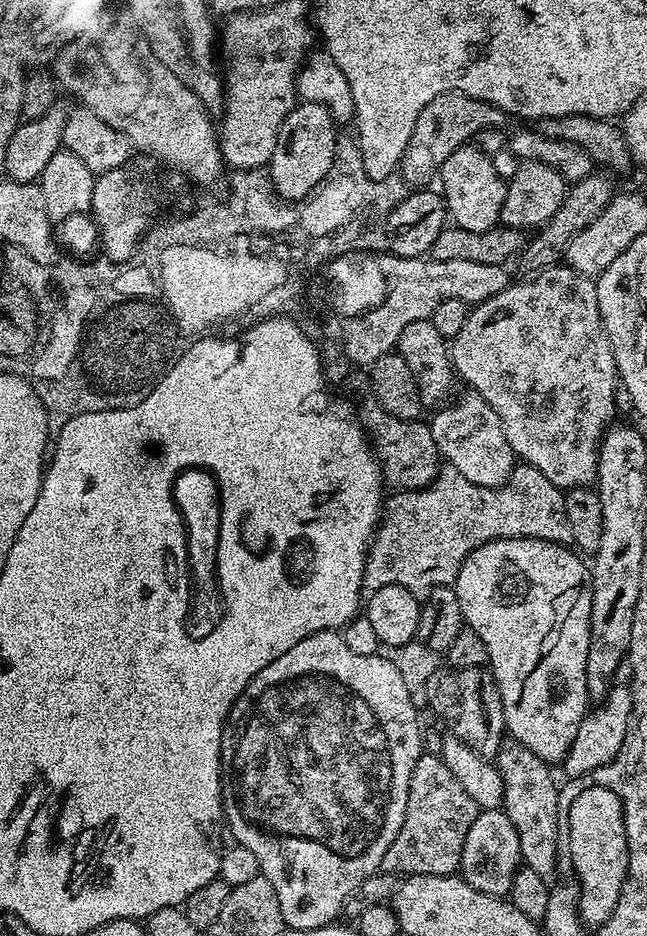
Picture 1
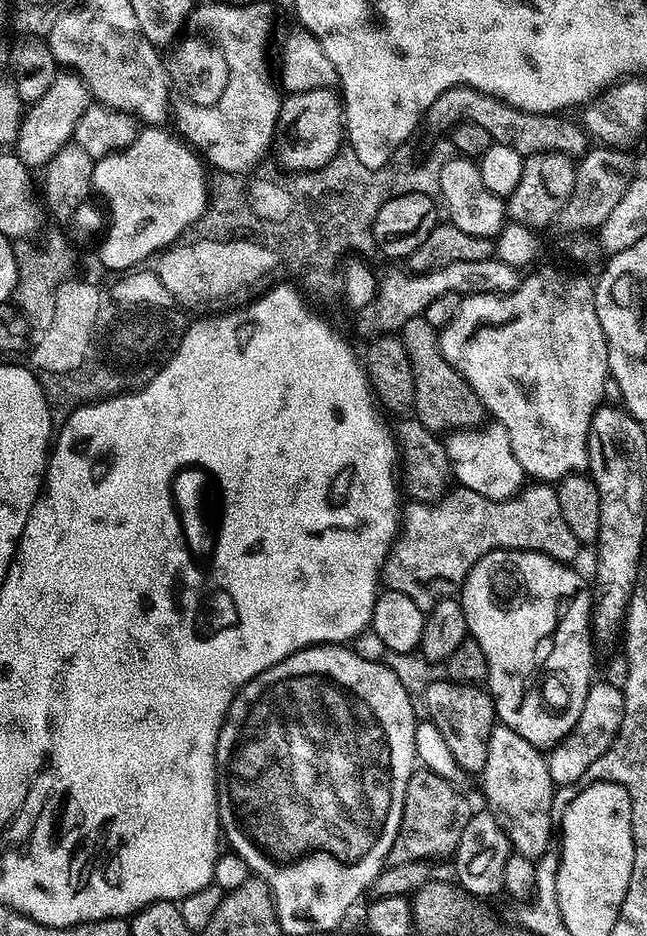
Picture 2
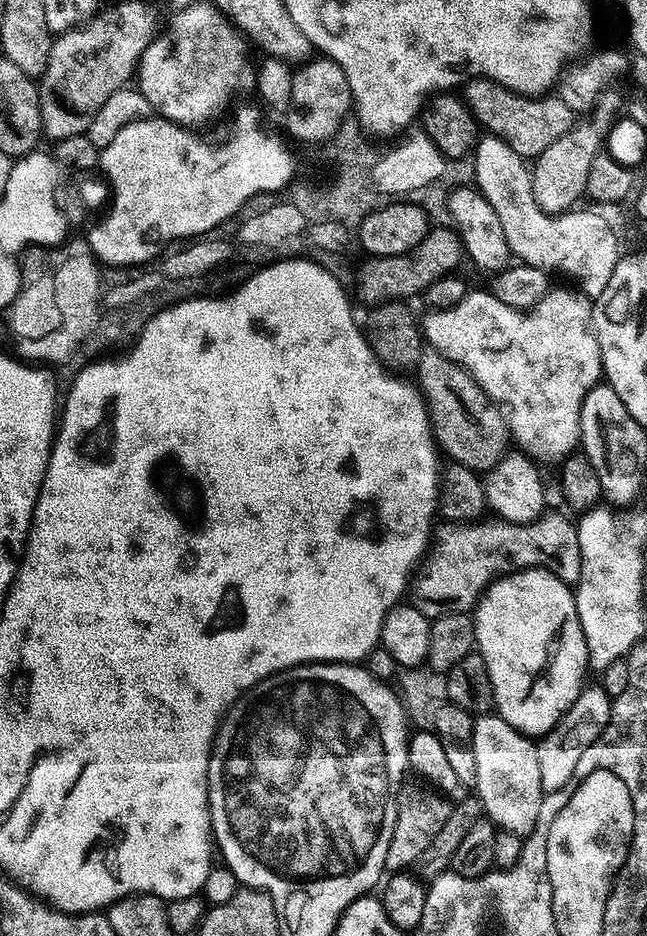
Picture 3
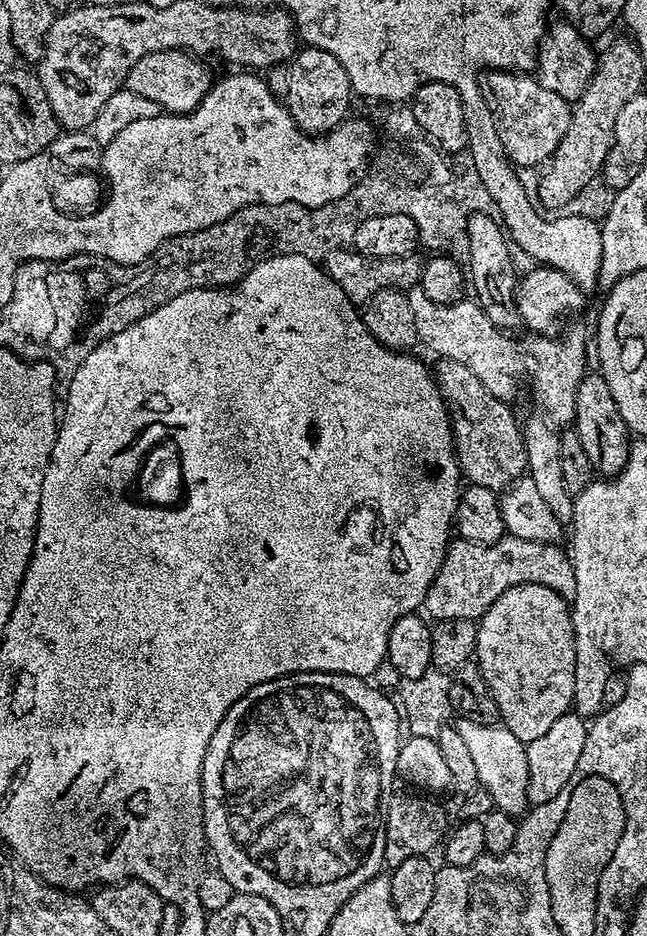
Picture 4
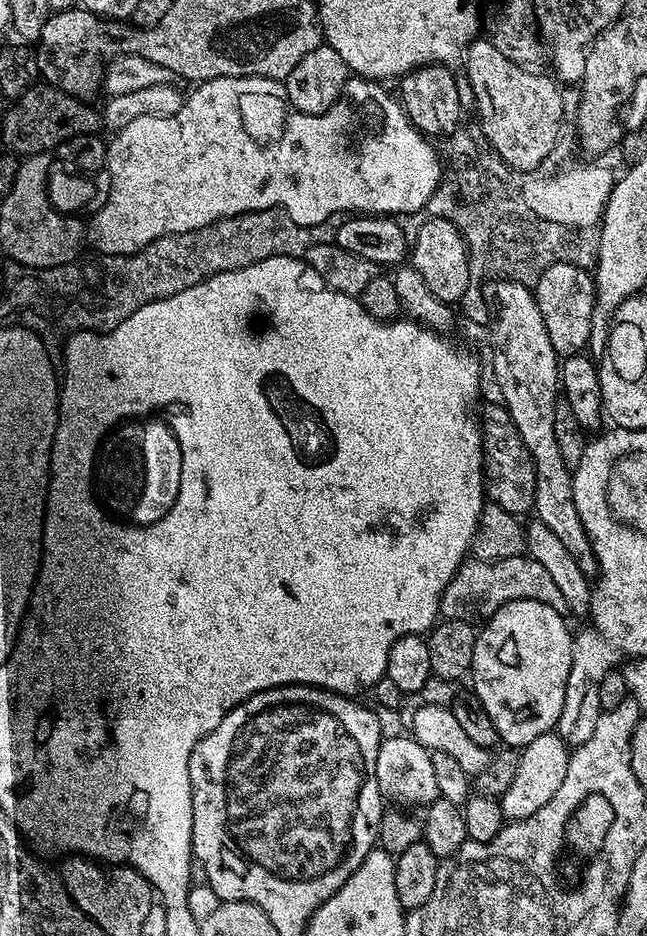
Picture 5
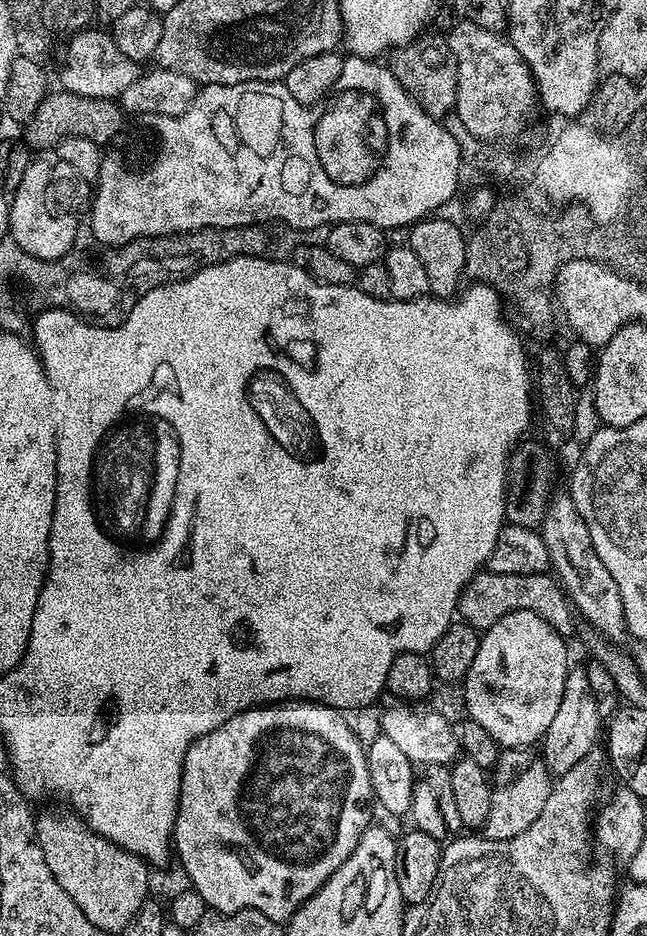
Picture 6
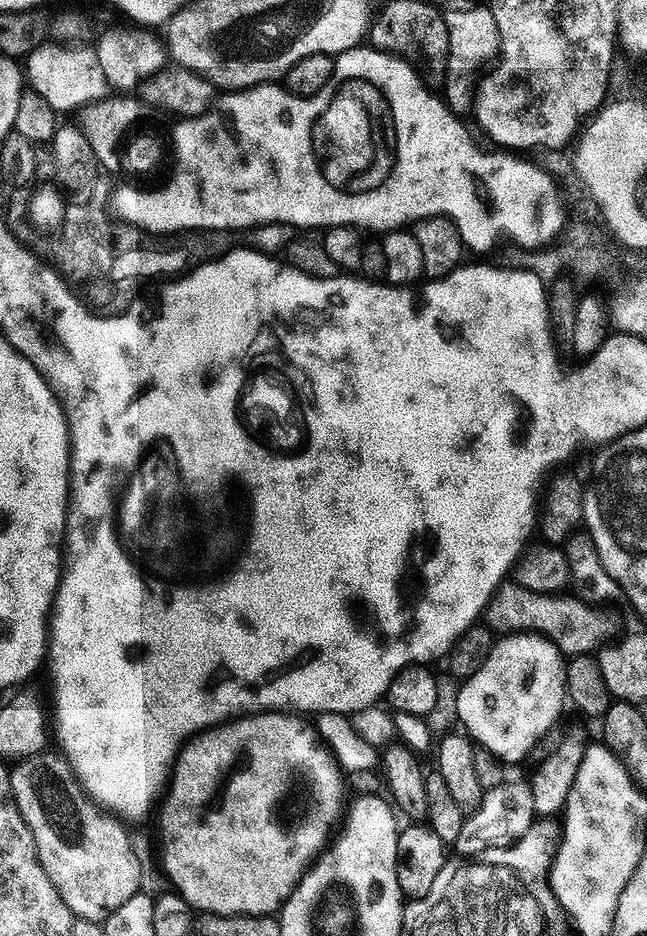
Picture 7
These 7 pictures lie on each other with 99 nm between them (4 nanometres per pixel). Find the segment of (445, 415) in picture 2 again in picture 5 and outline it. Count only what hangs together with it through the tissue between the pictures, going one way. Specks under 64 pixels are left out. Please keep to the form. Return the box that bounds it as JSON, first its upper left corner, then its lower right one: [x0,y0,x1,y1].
[482,406,534,517]

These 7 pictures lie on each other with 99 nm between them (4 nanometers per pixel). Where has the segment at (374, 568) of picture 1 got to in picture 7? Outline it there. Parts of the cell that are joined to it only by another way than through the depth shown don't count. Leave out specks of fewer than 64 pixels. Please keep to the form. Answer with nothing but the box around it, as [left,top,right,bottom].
[482,582,616,658]

